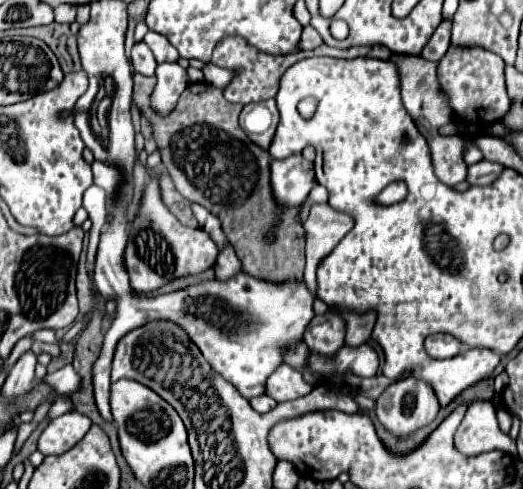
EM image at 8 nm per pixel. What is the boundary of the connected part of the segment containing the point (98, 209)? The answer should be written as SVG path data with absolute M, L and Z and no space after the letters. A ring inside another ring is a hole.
M92 185L86 193L84 193L84 207L90 215L92 221L92 229L90 229L90 243L88 243L88 263L94 265L96 261L96 249L98 249L98 241L100 241L100 231L104 227L104 201L106 201L106 193L104 189Z

